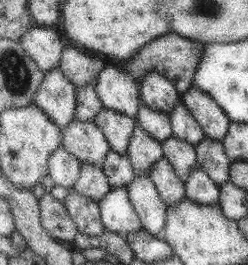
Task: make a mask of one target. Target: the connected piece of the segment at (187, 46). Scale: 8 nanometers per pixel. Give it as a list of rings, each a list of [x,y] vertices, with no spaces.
[[[170,33],[157,38],[143,47],[137,56],[127,60],[121,70],[132,75],[138,82],[142,81],[147,74],[161,72],[181,93],[191,90],[195,75],[199,71],[199,62],[204,59],[205,45],[200,42],[193,42],[192,39],[183,38],[179,34]]]

